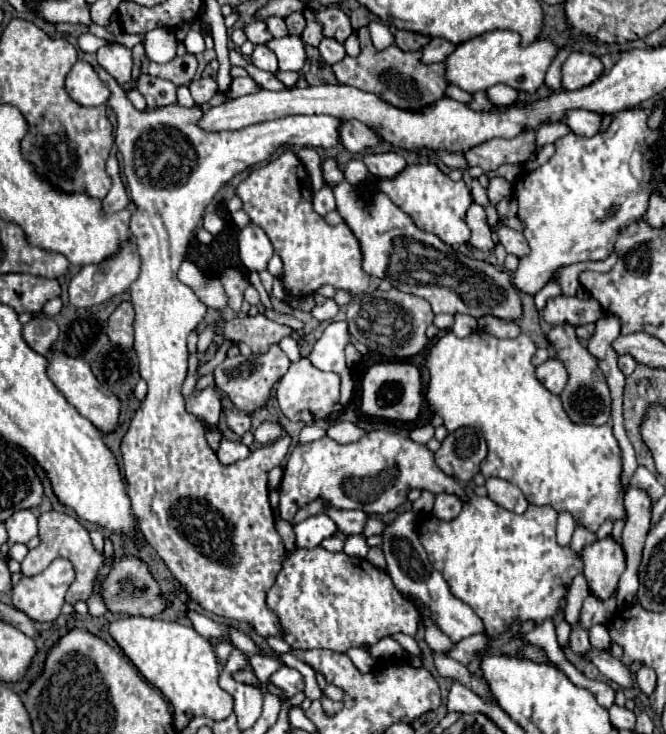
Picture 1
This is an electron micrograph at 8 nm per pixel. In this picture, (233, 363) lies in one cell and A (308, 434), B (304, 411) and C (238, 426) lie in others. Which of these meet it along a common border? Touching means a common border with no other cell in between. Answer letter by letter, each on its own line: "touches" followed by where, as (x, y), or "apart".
A: apart
B: touches (280, 378)
C: touches (242, 411)

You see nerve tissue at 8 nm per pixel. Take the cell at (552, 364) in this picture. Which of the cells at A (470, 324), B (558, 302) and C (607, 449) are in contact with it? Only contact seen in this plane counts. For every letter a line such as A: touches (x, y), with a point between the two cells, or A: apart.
A: apart
B: apart
C: touches (543, 384)

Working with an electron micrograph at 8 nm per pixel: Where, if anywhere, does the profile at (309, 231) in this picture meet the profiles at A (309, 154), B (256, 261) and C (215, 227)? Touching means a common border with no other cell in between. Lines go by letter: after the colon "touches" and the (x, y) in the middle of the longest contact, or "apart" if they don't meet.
A: touches (306, 169)
B: touches (265, 234)
C: apart

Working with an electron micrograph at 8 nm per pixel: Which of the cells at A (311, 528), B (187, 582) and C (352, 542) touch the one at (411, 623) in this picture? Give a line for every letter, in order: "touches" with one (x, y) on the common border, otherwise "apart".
A: touches (308, 548)
B: touches (270, 607)
C: touches (353, 556)

